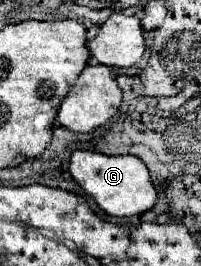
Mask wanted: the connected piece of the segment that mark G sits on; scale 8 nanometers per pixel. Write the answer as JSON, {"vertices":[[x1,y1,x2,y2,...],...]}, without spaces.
{"vertices":[[75,150,71,156,69,172,73,180,95,198,99,208,109,216,135,216,151,210,157,202,157,190,151,182,145,162,137,156,107,156,89,150]]}

